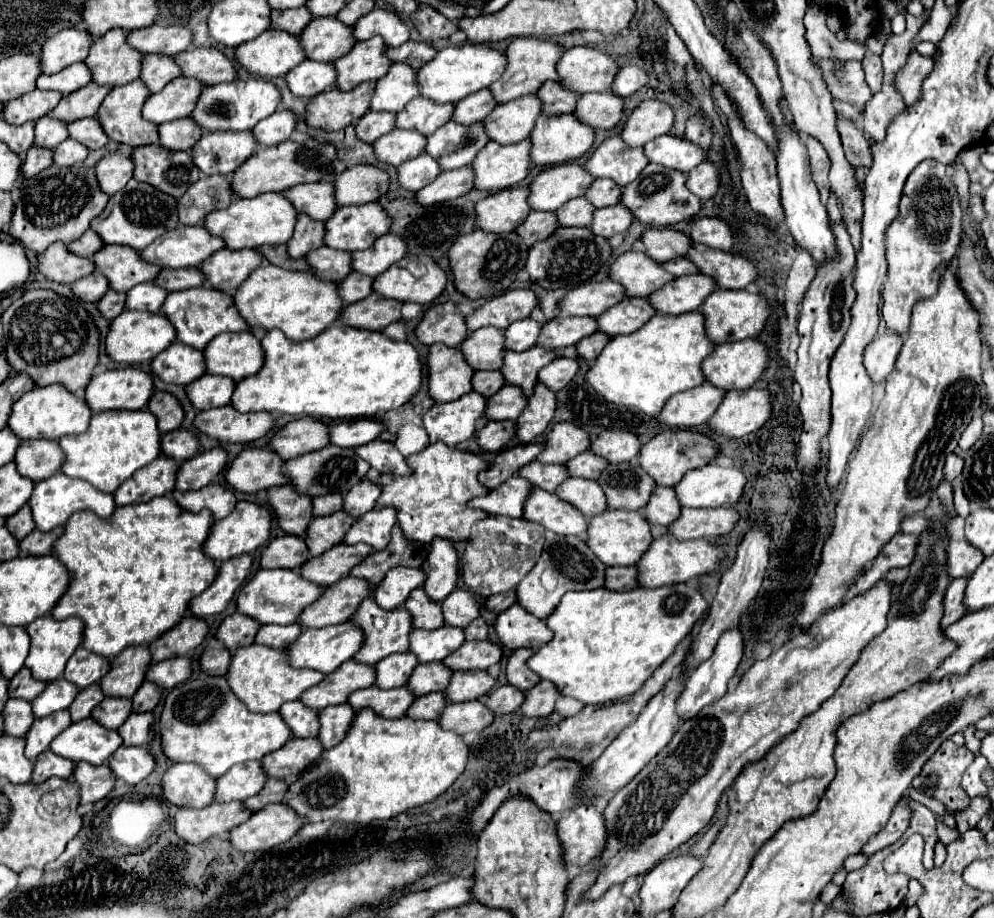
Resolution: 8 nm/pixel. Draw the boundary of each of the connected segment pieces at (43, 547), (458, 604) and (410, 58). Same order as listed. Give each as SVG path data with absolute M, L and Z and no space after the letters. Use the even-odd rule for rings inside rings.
M56 527L54 531L38 531L34 529L26 539L20 541L20 553L22 555L50 555L54 549L54 541L62 535L64 527Z
M458 589L442 601L442 613L444 613L444 625L466 627L470 621L478 617L478 603L472 593Z
M406 41L404 45L400 45L396 49L386 49L384 55L392 63L406 63L412 69L418 69L418 67L422 67L424 63L428 63L436 55L436 49L432 45L428 45L428 43Z

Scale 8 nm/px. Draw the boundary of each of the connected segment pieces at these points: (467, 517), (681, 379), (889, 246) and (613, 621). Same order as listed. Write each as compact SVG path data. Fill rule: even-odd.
M428 445L424 451L406 457L406 463L412 469L412 473L406 477L396 477L392 474L376 477L376 483L382 487L378 505L394 507L398 511L398 523L406 539L410 541L430 543L434 537L448 541L466 541L472 523L486 517L486 513L470 511L466 507L468 499L488 493L488 489L478 483L478 471L482 471L486 463L474 453L448 449L444 445ZM466 523L468 523L468 535L466 535Z
M700 311L682 315L656 313L638 331L612 337L586 371L584 381L614 405L636 407L648 415L656 415L668 397L704 383L700 363L712 351L714 343L704 333L704 317Z
M926 159L916 165L908 175L898 217L886 229L886 263L888 263L888 281L884 283L882 293L882 317L890 331L906 333L910 325L912 305L918 299L930 297L936 293L942 267L946 261L952 261L960 239L962 239L962 207L960 197L952 181L946 181L946 165L934 159ZM938 179L938 181L932 181Z
M692 583L666 585L656 589L636 587L630 591L578 591L566 593L556 611L546 619L546 625L554 637L538 647L526 665L540 677L556 685L560 695L574 697L582 703L604 703L612 699L630 697L632 691L638 691L642 683L654 673L654 669L664 663L676 649L676 645L692 631L694 623L702 619L708 611L708 603L702 593Z

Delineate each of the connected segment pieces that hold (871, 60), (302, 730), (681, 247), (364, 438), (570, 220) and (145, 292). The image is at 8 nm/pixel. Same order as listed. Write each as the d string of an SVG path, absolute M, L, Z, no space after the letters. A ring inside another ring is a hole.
M866 53L862 59L862 67L864 67L864 75L866 75L866 83L868 87L876 93L882 87L882 77L884 77L884 67L878 55L874 53Z
M300 701L284 703L278 711L284 723L290 727L292 737L316 737L318 735L318 713L304 707Z
M668 227L666 229L648 229L642 233L640 241L646 247L644 253L658 263L682 257L688 251L688 247L692 245L688 235L668 229Z
M346 419L330 427L330 443L338 447L360 447L376 439L382 433L382 425L370 419Z
M578 197L578 199L564 203L554 213L556 213L560 227L588 227L590 215L594 213L594 207L590 203L586 203L584 197Z
M142 283L142 285L132 287L126 293L124 309L156 313L160 309L160 305L164 303L166 295L168 295L168 291L162 291L162 287L158 289L158 285L154 285L154 283Z

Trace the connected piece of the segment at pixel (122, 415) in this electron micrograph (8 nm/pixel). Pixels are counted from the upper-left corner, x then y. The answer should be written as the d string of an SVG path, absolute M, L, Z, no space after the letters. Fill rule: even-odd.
M100 411L90 419L90 427L80 435L64 435L58 439L64 451L64 463L60 471L68 477L84 479L92 487L114 493L134 471L154 461L160 453L160 431L156 417L146 411Z

